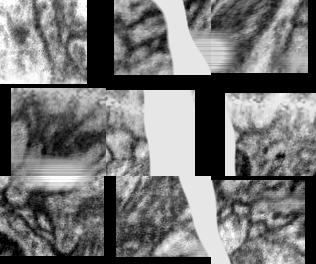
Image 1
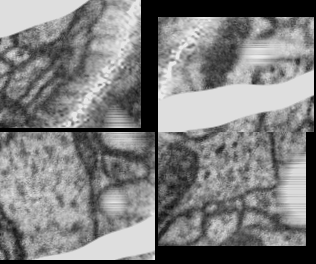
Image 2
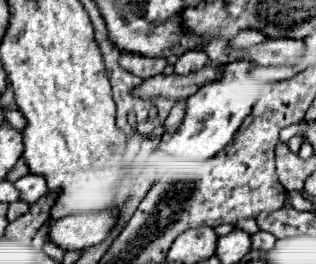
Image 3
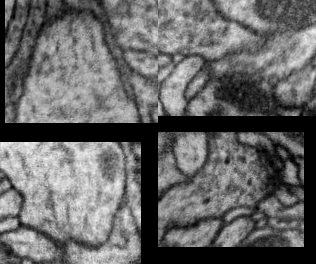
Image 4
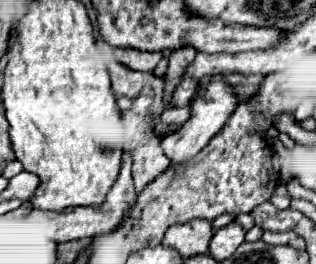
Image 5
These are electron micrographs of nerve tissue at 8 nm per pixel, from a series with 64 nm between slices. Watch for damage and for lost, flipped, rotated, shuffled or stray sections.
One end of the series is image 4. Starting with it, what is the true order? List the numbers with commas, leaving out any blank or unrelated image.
4, 5, 3, 2, 1

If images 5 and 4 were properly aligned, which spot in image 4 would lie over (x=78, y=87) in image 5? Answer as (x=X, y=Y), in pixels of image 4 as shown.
(x=96, y=87)

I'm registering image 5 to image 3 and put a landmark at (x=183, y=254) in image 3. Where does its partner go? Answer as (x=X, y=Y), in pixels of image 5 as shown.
(x=176, y=246)

